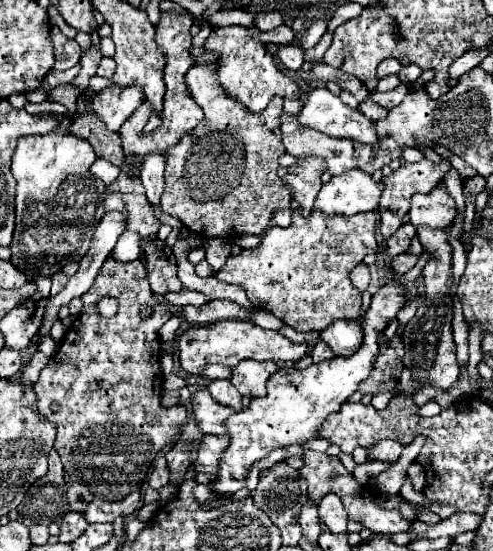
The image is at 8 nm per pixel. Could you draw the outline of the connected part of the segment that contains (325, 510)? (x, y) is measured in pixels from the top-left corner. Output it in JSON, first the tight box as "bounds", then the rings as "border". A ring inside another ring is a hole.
{"bounds":[318,494,346,534],"border":[[[326,494],[322,498],[322,502],[318,504],[318,510],[320,510],[320,518],[322,522],[336,534],[340,532],[346,532],[346,510],[342,506],[342,500],[336,496],[336,494]]]}

